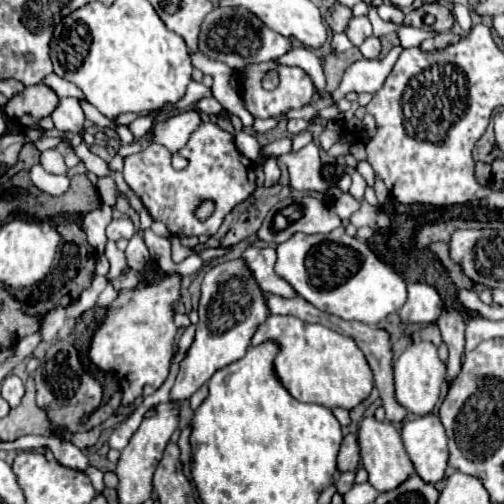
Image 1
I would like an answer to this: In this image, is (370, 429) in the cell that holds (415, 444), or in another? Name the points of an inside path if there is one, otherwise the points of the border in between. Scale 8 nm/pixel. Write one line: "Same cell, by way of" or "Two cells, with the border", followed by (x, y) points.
Two cells, with the border (399, 429), (401, 432), (401, 438), (406, 453), (408, 454), (408, 457), (410, 457), (410, 461), (412, 461), (412, 463), (414, 464), (416, 474)

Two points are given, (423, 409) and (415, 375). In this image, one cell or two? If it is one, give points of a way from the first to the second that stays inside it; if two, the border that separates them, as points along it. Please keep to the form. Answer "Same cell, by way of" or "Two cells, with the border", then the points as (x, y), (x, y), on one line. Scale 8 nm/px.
Same cell, by way of (418, 392)

